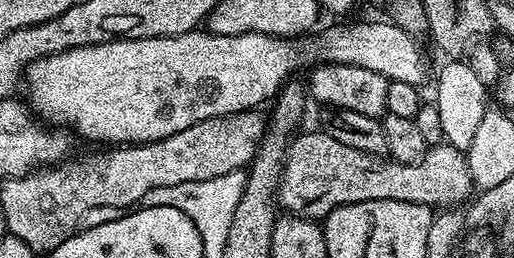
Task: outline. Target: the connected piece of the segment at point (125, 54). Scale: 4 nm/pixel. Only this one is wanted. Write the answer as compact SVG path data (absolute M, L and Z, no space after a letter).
M389 20L354 22L351 26L326 30L318 38L318 50L314 46L302 47L301 41L293 38L273 38L267 34L220 36L199 28L180 36L121 38L115 42L65 50L36 60L26 67L24 82L30 85L28 102L33 113L39 119L54 124L71 122L75 135L78 133L80 137L91 138L94 142L106 142L102 144L159 142L176 132L184 132L184 128L192 128L192 124L200 124L209 118L225 118L227 114L238 114L242 110L253 110L261 107L261 102L269 103L293 75L290 73L300 69L306 58L314 58L317 54L317 61L322 64L339 62L368 68L372 72L380 72L380 76L391 82L421 87L426 78L426 58L418 42L415 35L404 32Z

